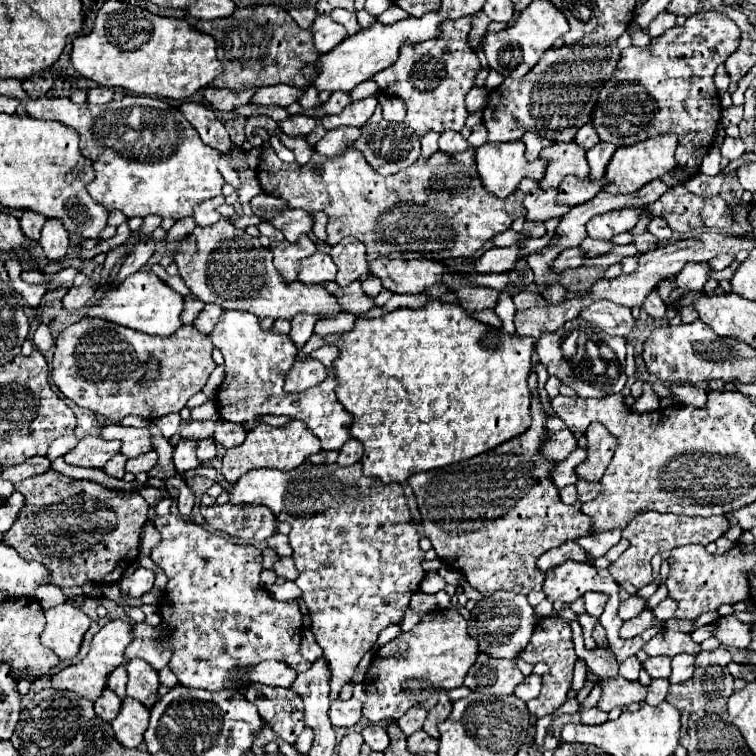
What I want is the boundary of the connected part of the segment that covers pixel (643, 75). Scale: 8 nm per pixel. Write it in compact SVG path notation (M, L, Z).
M700 12L690 16L684 26L674 26L666 30L662 36L654 38L644 48L630 46L622 50L616 72L612 80L608 80L608 84L602 86L602 92L598 94L598 102L592 114L592 122L600 136L600 142L610 142L614 146L628 146L662 134L676 134L678 136L676 168L670 174L682 182L694 178L700 172L702 158L714 146L716 130L722 120L720 98L712 78L716 68L722 62L726 62L730 52L738 48L738 40L740 40L740 28L726 14Z

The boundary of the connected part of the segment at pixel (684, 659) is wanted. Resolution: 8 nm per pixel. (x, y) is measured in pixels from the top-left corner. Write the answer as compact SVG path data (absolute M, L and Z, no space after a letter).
M678 654L672 658L672 676L668 678L670 684L682 684L690 680L694 674L694 656Z

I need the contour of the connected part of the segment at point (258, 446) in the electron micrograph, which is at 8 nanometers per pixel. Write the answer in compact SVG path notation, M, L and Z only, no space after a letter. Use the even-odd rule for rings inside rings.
M290 420L284 426L268 426L258 424L254 430L246 434L246 440L240 446L228 448L222 458L222 476L228 482L238 480L250 468L276 468L282 472L294 470L300 466L310 454L320 452L320 440L310 432L310 428L302 420Z

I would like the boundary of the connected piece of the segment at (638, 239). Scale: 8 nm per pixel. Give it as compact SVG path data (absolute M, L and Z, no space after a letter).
M646 232L646 234L642 234L642 236L634 236L634 244L636 244L638 252L648 252L648 250L652 250L652 248L658 246L656 238L654 238L650 232Z

